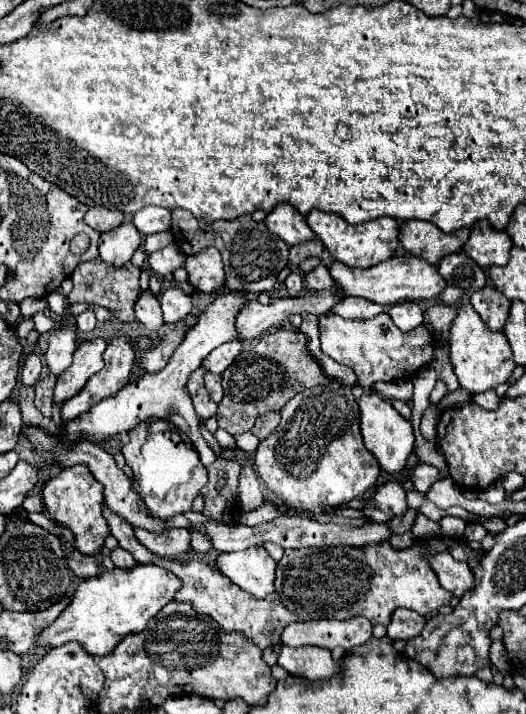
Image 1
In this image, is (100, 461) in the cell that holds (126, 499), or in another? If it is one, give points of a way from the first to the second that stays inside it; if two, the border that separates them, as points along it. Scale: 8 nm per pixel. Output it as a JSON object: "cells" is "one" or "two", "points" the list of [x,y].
{"cells":"one","points":[[128,504],[119,506]]}

